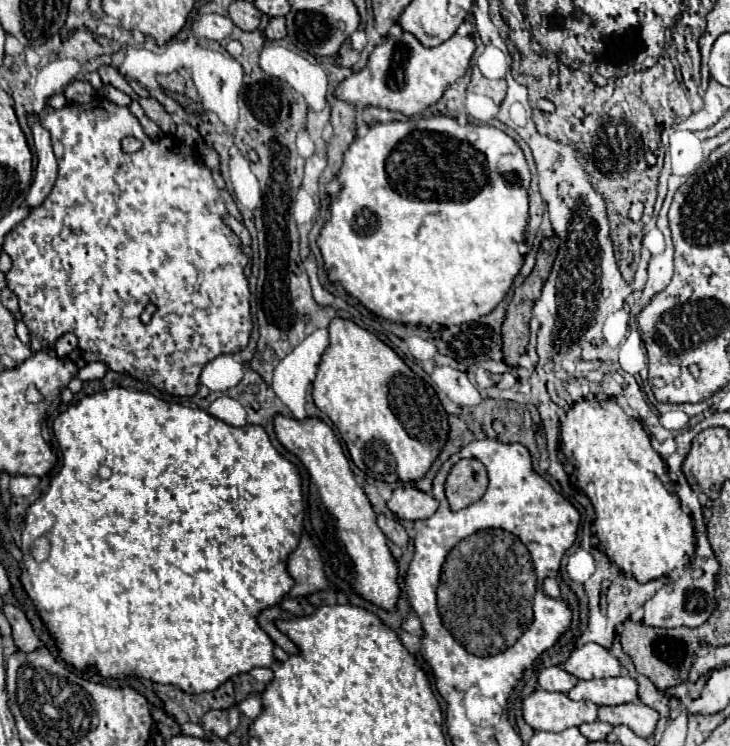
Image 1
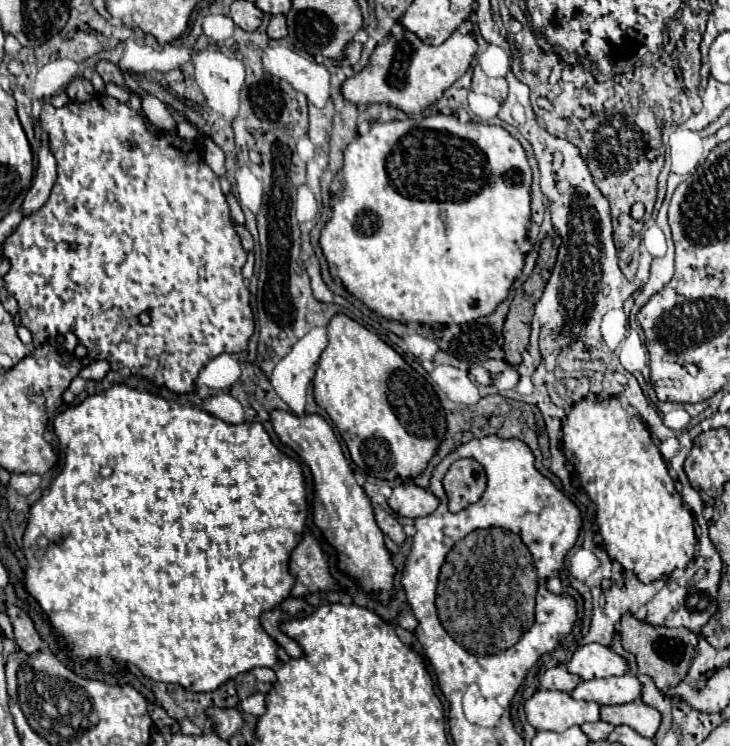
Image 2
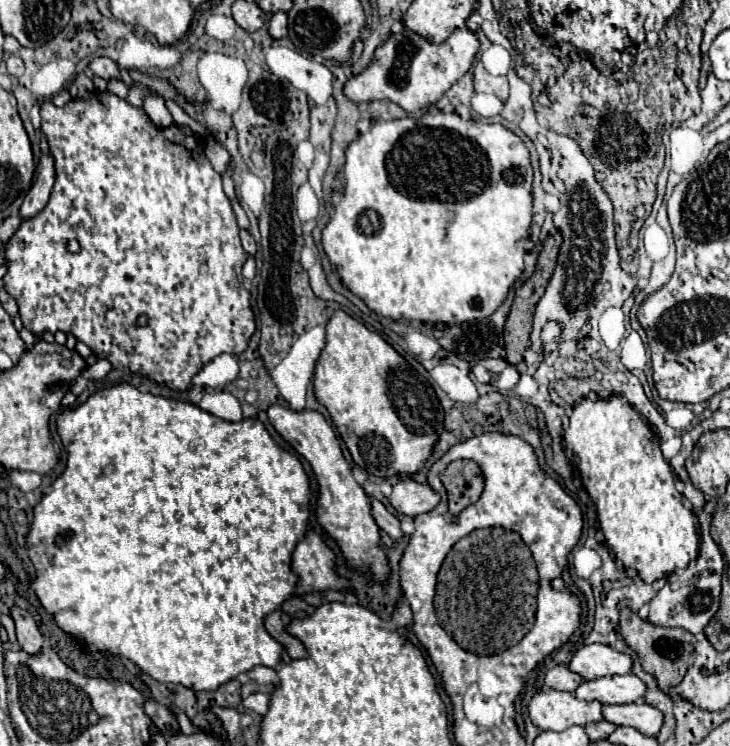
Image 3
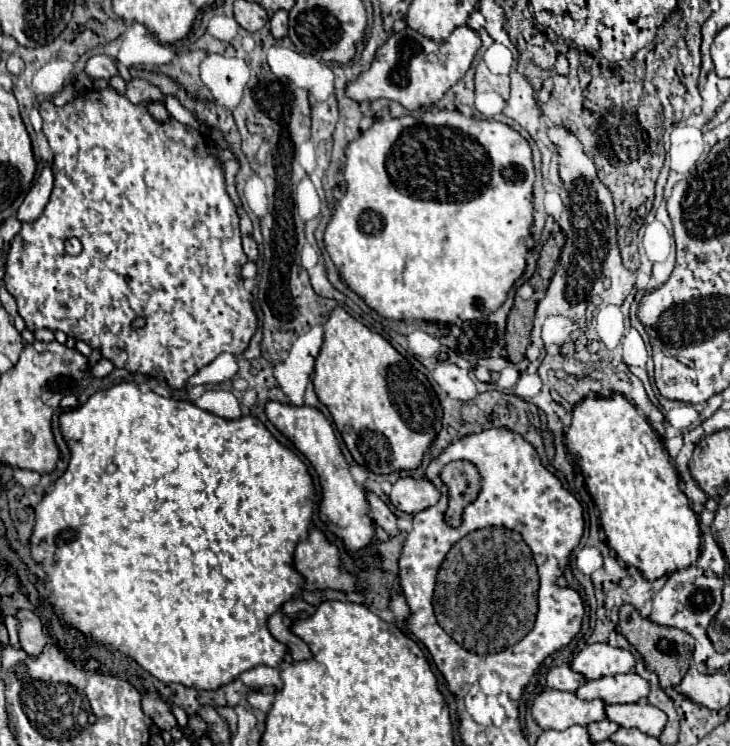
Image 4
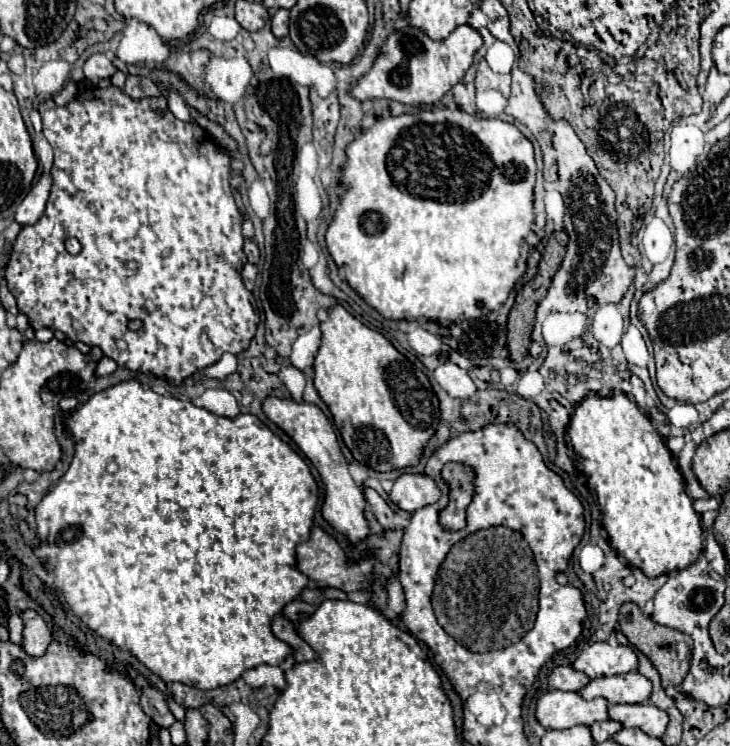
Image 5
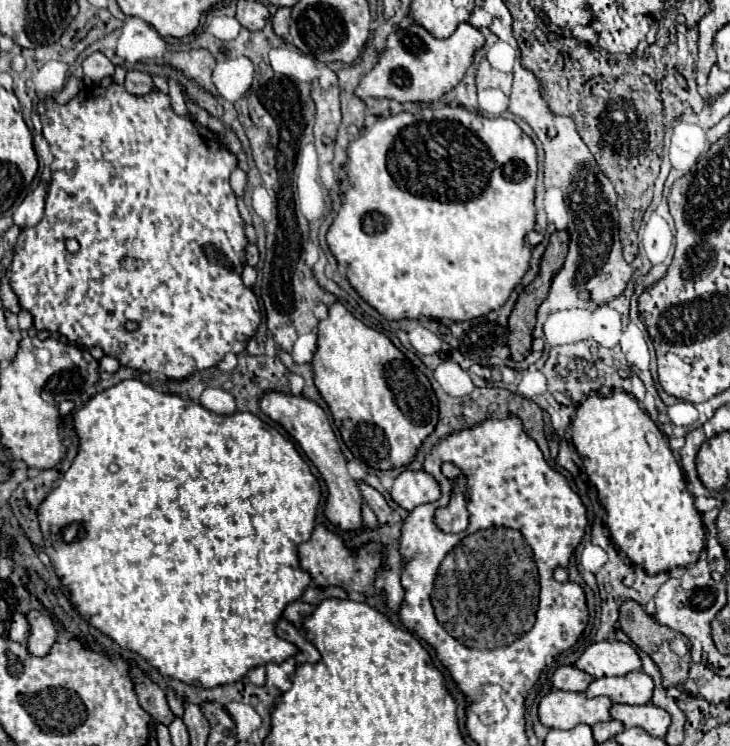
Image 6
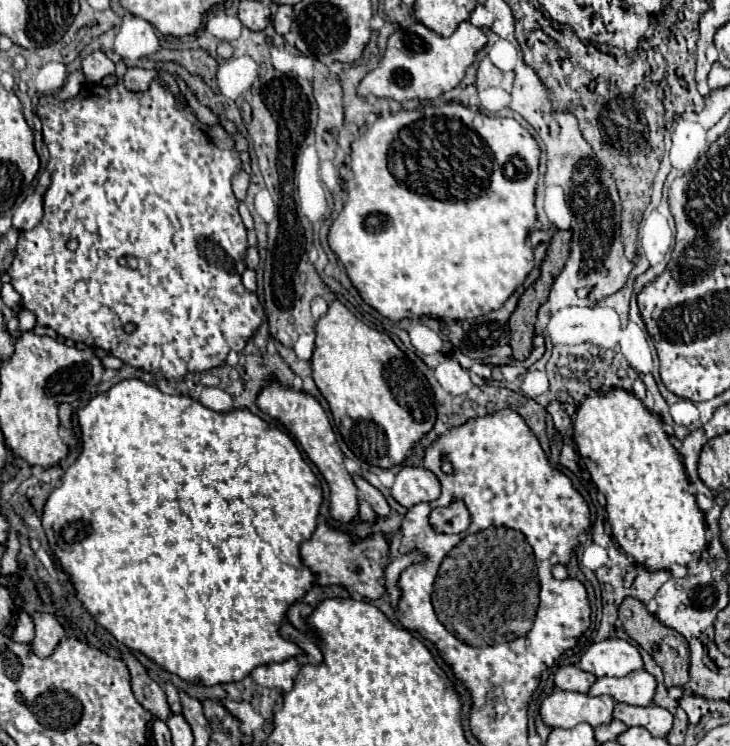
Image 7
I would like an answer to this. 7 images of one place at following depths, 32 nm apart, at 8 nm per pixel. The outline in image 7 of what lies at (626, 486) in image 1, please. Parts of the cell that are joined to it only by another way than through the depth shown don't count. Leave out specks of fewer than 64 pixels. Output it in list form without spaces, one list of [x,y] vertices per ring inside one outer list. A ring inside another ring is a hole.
[[[610,390],[608,394],[588,396],[578,406],[572,428],[578,452],[580,456],[586,456],[584,464],[590,472],[590,478],[598,486],[598,492],[606,498],[608,522],[612,526],[612,536],[620,548],[632,556],[636,564],[644,566],[650,572],[670,570],[674,564],[688,566],[690,562],[700,560],[700,554],[706,548],[704,514],[698,510],[696,498],[688,490],[684,464],[670,444],[668,434],[662,430],[658,416],[652,416],[634,394],[626,390]],[[628,528],[636,530],[636,540],[626,538]]]

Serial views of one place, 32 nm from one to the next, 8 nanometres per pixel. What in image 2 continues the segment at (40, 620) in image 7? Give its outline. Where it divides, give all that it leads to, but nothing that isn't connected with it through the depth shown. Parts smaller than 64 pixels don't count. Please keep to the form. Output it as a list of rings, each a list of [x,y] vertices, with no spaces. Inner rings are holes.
[[[8,606],[6,608],[6,614],[14,626],[14,638],[16,638],[16,644],[22,652],[30,654],[30,652],[36,652],[40,648],[40,636],[38,632],[34,630],[34,624],[32,620],[28,618],[28,614],[18,608],[18,606]]]

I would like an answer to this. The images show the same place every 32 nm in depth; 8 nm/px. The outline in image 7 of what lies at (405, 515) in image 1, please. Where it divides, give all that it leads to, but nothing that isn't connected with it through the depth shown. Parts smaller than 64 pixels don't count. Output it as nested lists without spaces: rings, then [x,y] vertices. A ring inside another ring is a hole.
[[[404,466],[390,492],[400,506],[412,508],[420,502],[436,500],[440,496],[440,482],[432,472],[426,472],[426,468]]]

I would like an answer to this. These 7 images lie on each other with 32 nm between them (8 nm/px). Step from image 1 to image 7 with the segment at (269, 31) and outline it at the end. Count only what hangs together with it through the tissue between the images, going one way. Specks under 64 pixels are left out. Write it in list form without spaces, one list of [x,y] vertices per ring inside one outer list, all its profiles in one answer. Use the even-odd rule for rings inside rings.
[[[280,6],[276,16],[274,16],[274,20],[272,20],[272,24],[274,24],[274,30],[280,36],[288,34],[290,32],[290,24],[292,24],[292,6]]]

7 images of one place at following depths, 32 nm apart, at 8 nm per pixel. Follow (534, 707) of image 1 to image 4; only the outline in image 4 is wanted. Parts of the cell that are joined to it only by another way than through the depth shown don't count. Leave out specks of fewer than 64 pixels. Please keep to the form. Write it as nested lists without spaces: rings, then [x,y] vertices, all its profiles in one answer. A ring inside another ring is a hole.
[[[546,688],[532,702],[532,718],[542,730],[566,730],[574,724],[588,726],[592,722],[604,720],[602,700],[578,700],[572,692],[560,692]]]

